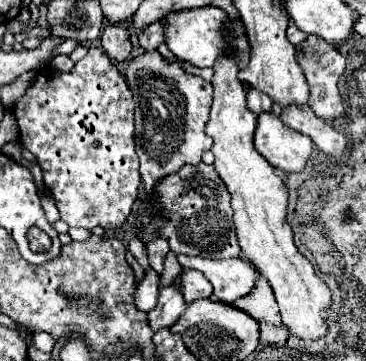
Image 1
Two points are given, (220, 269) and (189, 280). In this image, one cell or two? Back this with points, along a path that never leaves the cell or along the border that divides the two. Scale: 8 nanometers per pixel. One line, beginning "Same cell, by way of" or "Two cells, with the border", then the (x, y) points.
Two cells, with the border (183, 269), (194, 269), (195, 271), (201, 272), (201, 275), (204, 275), (212, 283), (213, 297)

